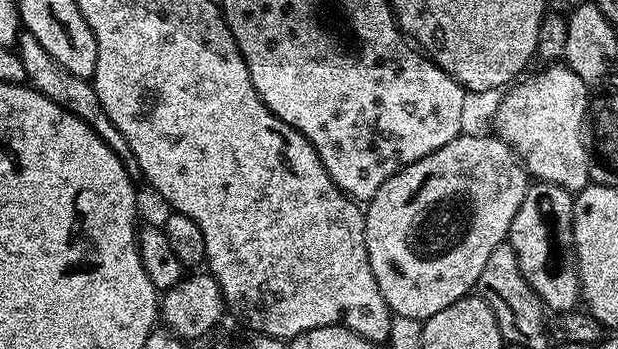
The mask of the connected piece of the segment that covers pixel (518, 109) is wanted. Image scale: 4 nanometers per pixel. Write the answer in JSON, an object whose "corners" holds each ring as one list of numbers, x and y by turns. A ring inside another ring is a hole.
{"corners":[[555,61,545,67,532,79,524,78,516,82,504,94,493,127,498,138,508,143,519,156,532,180,556,183,566,191,578,193,589,182,587,154,583,144,589,83,577,77,577,73,573,73,573,69,562,62]]}

